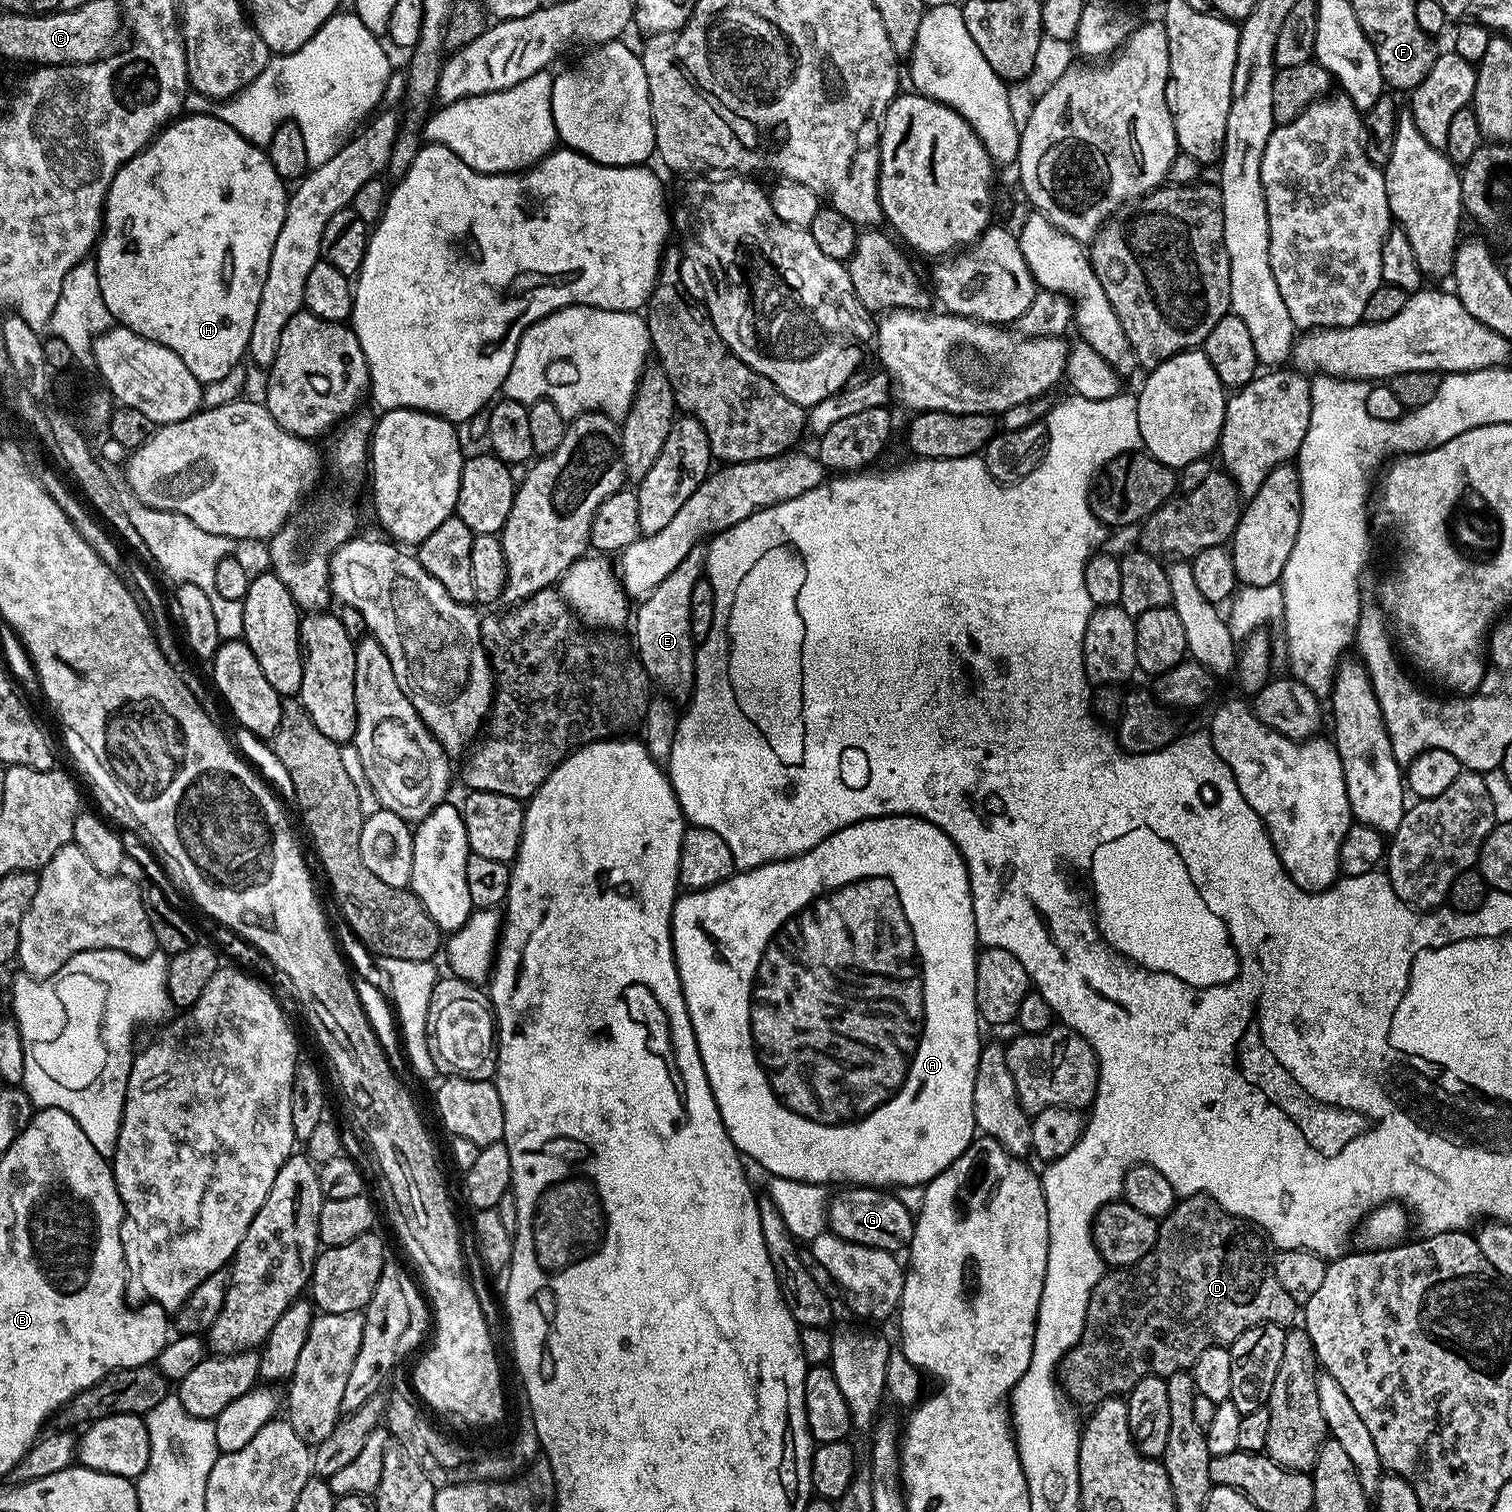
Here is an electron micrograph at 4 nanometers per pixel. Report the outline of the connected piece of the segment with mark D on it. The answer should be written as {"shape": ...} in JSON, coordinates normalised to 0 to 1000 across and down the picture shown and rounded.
{"shape":[[[792,790],[778,793],[778,797],[774,800],[774,803],[771,803],[770,806],[767,808],[765,813],[765,821],[762,826],[753,835],[746,837],[745,839],[731,841],[730,844],[726,848],[726,851],[724,851],[724,853],[721,856],[721,864],[718,866],[718,877],[716,880],[716,885],[704,896],[700,905],[700,915],[703,923],[710,929],[720,929],[719,930],[724,930],[729,926],[743,924],[748,921],[749,917],[753,913],[759,910],[772,911],[776,910],[777,907],[788,905],[790,899],[796,893],[799,893],[800,891],[814,890],[822,881],[829,877],[833,876],[854,876],[855,875],[854,873],[856,870],[858,872],[858,863],[856,861],[856,858],[853,858],[853,856],[851,856],[851,853],[848,853],[845,845],[843,845],[841,831],[838,825],[839,825],[839,823],[837,822],[837,818],[826,808],[821,807],[820,805],[813,803],[802,792]]]}

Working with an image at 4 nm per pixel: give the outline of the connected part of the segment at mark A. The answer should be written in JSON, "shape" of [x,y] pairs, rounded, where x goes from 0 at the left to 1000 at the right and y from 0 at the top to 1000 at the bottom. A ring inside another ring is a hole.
{"shape":[[[578,540],[578,540],[576,540],[576,541],[572,541],[572,542],[571,542],[571,542],[569,542],[569,543],[568,543],[568,544],[567,544],[567,545],[563,545],[563,546],[562,546],[562,546],[560,546],[560,547],[559,547],[559,548],[558,548],[558,548],[557,548],[557,549],[554,549],[554,550],[554,550],[554,550],[552,550],[552,551],[552,551],[552,552],[549,552],[549,554],[546,554],[546,555],[546,555],[546,556],[544,556],[544,556],[544,556],[544,557],[541,557],[541,560],[540,560],[540,560],[540,560],[540,561],[536,561],[536,562],[536,562],[536,562],[533,562],[533,563],[532,563],[532,563],[531,563],[531,565],[530,565],[530,566],[524,566],[524,567],[523,567],[523,567],[522,567],[522,568],[521,568],[521,569],[510,569],[510,569],[509,569],[509,570],[509,570],[509,571],[505,571],[505,572],[504,572],[504,573],[501,573],[501,573],[501,573],[501,574],[495,574],[495,575],[494,575],[494,575],[489,575],[489,576],[487,576],[487,577],[487,577],[487,577],[486,577],[486,578],[485,578],[485,579],[484,579],[484,580],[483,580],[483,581],[482,581],[482,581],[481,581],[481,582],[479,582],[479,583],[478,583],[478,583],[477,583],[477,584],[476,584],[476,585],[473,585],[473,585],[472,585],[472,586],[470,586],[470,587],[469,587],[469,587],[462,587],[462,588],[460,588],[460,589],[455,589],[455,589],[453,589],[453,590],[452,590],[452,591],[452,591],[452,592],[450,592],[450,593],[450,593],[450,593],[449,593],[449,595],[448,595],[448,597],[447,597],[447,599],[446,599],[446,599],[446,599],[446,602],[445,602],[445,603],[444,603],[444,625],[445,625],[445,626],[446,626],[446,634],[446,634],[446,634],[447,634],[447,638],[448,638],[448,639],[448,639],[448,647],[449,647],[449,647],[450,647],[450,651],[450,651],[450,652],[451,652],[451,657],[452,657],[452,658],[452,658],[452,662],[453,662],[453,663],[454,663],[454,668],[454,668],[454,669],[455,669],[455,670],[456,670],[456,671],[456,671],[456,676],[457,676],[457,677],[458,677],[458,678],[458,678],[458,679],[459,679],[459,687],[460,687],[460,687],[460,687],[460,688],[461,688],[461,689],[462,689],[462,697],[462,697],[462,698],[463,698],[463,699],[464,699],[464,700],[464,700],[464,705],[465,705],[465,706],[466,706],[466,707],[466,707],[466,708],[467,708],[467,713],[468,713],[468,714],[468,714],[468,715],[469,715],[469,716],[470,716],[470,721],[470,721],[470,722],[471,722],[471,723],[472,723],[472,724],[472,724],[472,726],[473,726],[473,727],[474,727],[474,728],[474,728],[474,729],[475,729],[475,737],[478,737],[478,742],[478,742],[478,743],[479,743],[479,743],[479,743],[479,745],[481,745],[481,746],[481,746],[481,749],[482,749],[482,750],[483,750],[483,755],[485,755],[485,758],[486,758],[486,759],[487,759],[487,759],[487,759],[487,760],[488,760],[488,761],[489,761],[489,761],[489,761],[489,764],[490,764],[490,765],[492,765],[492,766],[494,766],[494,767],[495,767],[495,767],[495,767],[495,768],[497,768],[497,767],[496,767],[496,767],[497,767],[497,767],[501,767],[501,769],[501,769],[501,769],[503,769],[503,770],[503,770],[503,771],[504,771],[504,772],[505,772],[505,772],[506,772],[506,774],[507,774],[507,774],[508,774],[508,775],[509,775],[509,776],[509,776],[509,777],[509,777],[509,778],[511,778],[511,779],[515,779],[515,780],[517,780],[517,780],[527,780],[527,781],[528,781],[528,782],[533,782],[533,782],[534,782],[534,783],[544,783],[544,784],[546,784],[546,784],[551,784],[551,784],[550,784],[550,783],[556,783],[556,784],[553,784],[553,784],[573,784],[573,785],[575,785],[575,786],[581,786],[581,785],[583,785],[583,784],[587,784],[587,785],[587,785],[587,786],[588,786],[588,786],[590,786],[590,787],[595,787],[595,786],[597,786],[597,786],[607,786],[607,785],[609,785],[609,784],[613,784],[613,783],[614,783],[614,782],[615,782],[615,781],[616,781],[616,780],[617,780],[617,780],[618,780],[618,779],[618,779],[618,778],[619,778],[619,778],[620,778],[620,777],[620,777],[620,776],[623,776],[623,774],[626,774],[626,771],[628,771],[628,771],[629,771],[629,770],[630,770],[630,769],[632,769],[632,768],[632,768],[632,767],[633,767],[633,766],[634,766],[634,765],[635,765],[635,765],[636,765],[636,763],[637,763],[637,762],[638,762],[638,761],[638,761],[638,761],[639,761],[639,758],[642,758],[642,757],[642,757],[642,757],[643,757],[643,755],[644,755],[644,754],[645,754],[645,753],[646,753],[646,752],[646,752],[646,751],[647,751],[647,747],[646,747],[646,745],[646,745],[646,740],[645,740],[645,739],[644,739],[644,713],[645,713],[645,712],[646,712],[646,708],[646,708],[646,708],[647,708],[647,700],[647,700],[647,699],[648,699],[648,694],[649,694],[649,692],[649,692],[649,687],[649,687],[649,688],[648,688],[648,680],[649,680],[649,681],[649,681],[649,675],[649,675],[649,674],[648,674],[648,671],[647,671],[647,669],[646,669],[646,668],[646,668],[646,634],[646,634],[646,632],[647,632],[647,622],[646,622],[646,620],[646,620],[646,610],[645,610],[645,610],[644,610],[644,599],[644,599],[644,599],[643,599],[643,589],[642,589],[642,589],[642,589],[642,583],[641,583],[641,583],[640,583],[640,574],[640,574],[640,573],[639,573],[639,572],[638,572],[638,571],[638,571],[638,568],[637,568],[637,567],[636,567],[636,565],[636,565],[636,564],[635,564],[635,563],[634,563],[634,562],[634,562],[634,560],[631,560],[631,557],[630,557],[630,556],[630,556],[630,556],[629,556],[629,554],[628,554],[628,554],[628,554],[628,553],[627,553],[627,552],[626,552],[626,552],[625,552],[625,550],[624,550],[624,550],[623,550],[623,549],[622,549],[622,548],[622,548],[622,548],[621,548],[621,547],[620,547],[620,546],[618,546],[618,546],[617,546],[617,545],[616,545],[616,544],[615,544],[615,544],[612,544],[612,543],[612,543],[612,542],[610,542],[610,542],[610,542],[610,541],[608,541],[608,540],[608,540],[608,540]]]}

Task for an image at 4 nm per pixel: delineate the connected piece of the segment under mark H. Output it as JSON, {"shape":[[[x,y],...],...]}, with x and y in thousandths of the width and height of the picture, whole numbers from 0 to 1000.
{"shape":[[[120,76],[106,85],[94,100],[85,104],[75,115],[71,130],[69,132],[69,147],[65,159],[62,165],[65,188],[67,198],[77,213],[103,228],[110,229],[123,239],[126,247],[137,255],[149,250],[162,237],[165,218],[168,216],[168,208],[171,208],[171,197],[173,197],[173,189],[179,179],[179,168],[181,168],[181,160],[184,160],[184,152],[189,144],[191,125],[181,112],[177,100],[171,95],[167,95],[155,83],[149,83],[141,77]]]}

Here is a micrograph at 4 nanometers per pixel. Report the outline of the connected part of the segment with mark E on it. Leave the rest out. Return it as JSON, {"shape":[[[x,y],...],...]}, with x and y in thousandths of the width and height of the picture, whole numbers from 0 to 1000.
{"shape":[[[461,361],[448,372],[448,375],[443,377],[438,385],[427,396],[423,397],[421,403],[419,405],[419,413],[421,410],[421,421],[419,420],[419,428],[421,434],[426,438],[426,442],[429,448],[431,449],[432,453],[442,463],[454,464],[458,462],[458,456],[460,454],[460,429],[461,424],[458,422],[458,415],[456,414],[456,396],[459,393],[459,388],[464,382],[466,378],[466,368],[467,367],[465,362]]]}

